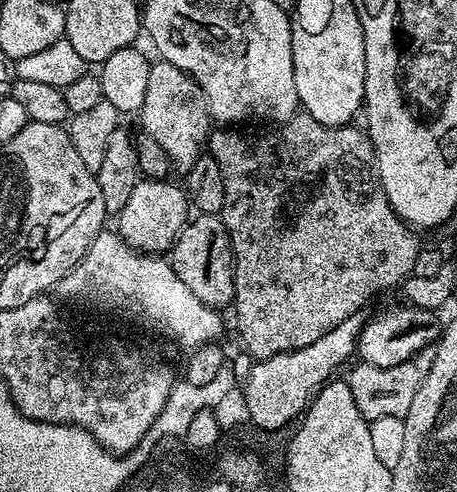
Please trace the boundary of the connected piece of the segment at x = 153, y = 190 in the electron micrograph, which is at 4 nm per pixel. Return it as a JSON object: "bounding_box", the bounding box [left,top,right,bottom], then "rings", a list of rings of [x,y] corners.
{"bounding_box":[118,178,190,253],"rings":[[[141,178],[140,182],[136,184],[134,193],[130,193],[130,197],[126,201],[126,209],[120,211],[118,216],[118,222],[120,222],[118,234],[135,251],[141,253],[168,253],[171,252],[172,244],[180,236],[180,230],[184,228],[189,218],[190,200],[188,192],[183,186],[175,187],[172,181],[162,179]]]}

